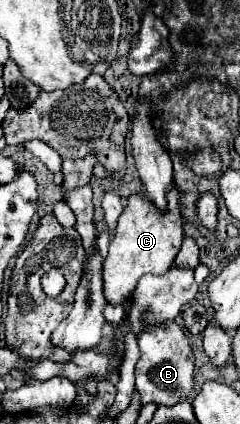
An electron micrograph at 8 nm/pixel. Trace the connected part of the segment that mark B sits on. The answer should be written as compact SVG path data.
M165 322L161 326L145 326L139 332L137 342L139 342L141 358L135 366L135 378L137 378L135 384L137 384L137 390L141 392L141 402L171 406L175 402L191 398L195 356L187 342L187 332L181 326L175 326L175 322Z

